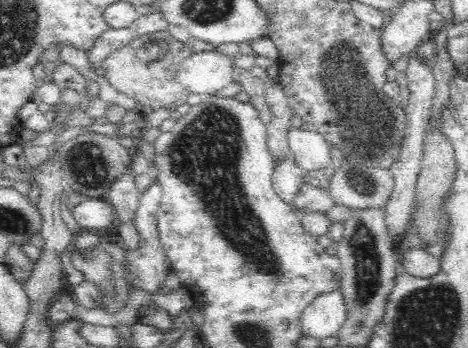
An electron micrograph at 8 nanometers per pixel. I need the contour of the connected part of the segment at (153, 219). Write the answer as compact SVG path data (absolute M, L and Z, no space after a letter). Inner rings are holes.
M152 184L150 189L139 199L138 207L135 211L135 226L138 232L138 247L133 250L125 250L124 259L122 261L111 258L106 263L106 279L102 279L102 283L96 283L98 289L98 297L96 303L98 309L116 308L121 311L130 305L130 293L140 289L142 293L148 293L150 299L152 295L161 295L162 287L165 286L166 277L170 270L165 265L163 258L165 253L159 242L159 231L157 228L157 209L161 205L161 188L158 184Z

